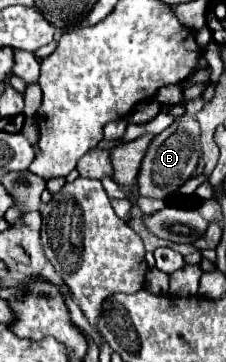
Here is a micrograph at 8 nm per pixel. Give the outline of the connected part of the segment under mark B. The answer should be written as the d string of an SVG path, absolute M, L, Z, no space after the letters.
M200 98L190 100L186 104L186 112L178 116L172 126L152 138L142 158L142 170L138 176L138 190L142 196L148 198L168 198L170 194L178 192L178 188L196 174L198 160L202 158L202 144L200 144L200 124L196 114L202 110L204 102Z

